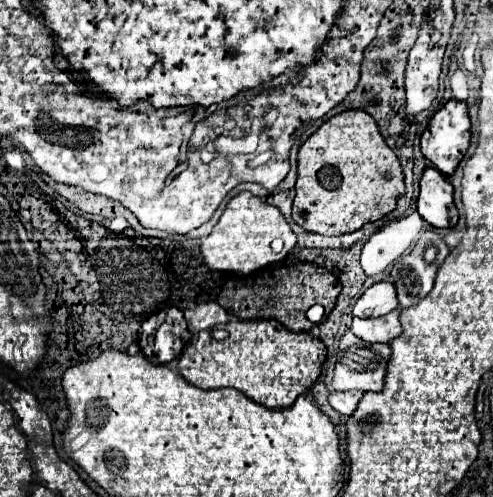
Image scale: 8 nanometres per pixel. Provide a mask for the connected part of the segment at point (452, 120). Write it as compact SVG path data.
M448 101L432 119L420 139L422 153L450 177L470 145L470 117L466 103Z

